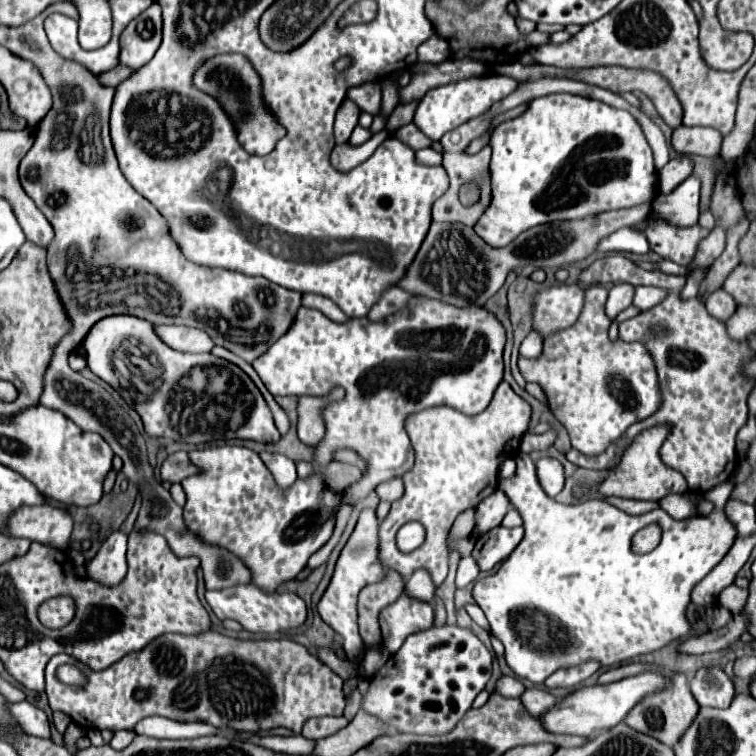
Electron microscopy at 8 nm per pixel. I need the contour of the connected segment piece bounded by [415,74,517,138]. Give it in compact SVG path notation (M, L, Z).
M491 74L491 76L473 76L473 78L463 78L457 82L449 82L437 88L431 88L423 100L417 106L415 112L415 124L429 136L429 138L441 138L445 132L455 130L457 126L465 124L471 118L477 118L485 114L495 102L501 98L509 96L517 88L517 82L507 76Z

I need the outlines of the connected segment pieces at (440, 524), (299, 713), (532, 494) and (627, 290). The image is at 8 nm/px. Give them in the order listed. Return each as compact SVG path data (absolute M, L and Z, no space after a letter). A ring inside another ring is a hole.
M503 380L497 390L495 396L491 400L491 404L475 416L465 416L459 410L453 410L449 406L435 406L429 410L423 410L415 416L407 418L407 434L411 438L411 446L415 450L415 466L411 468L411 472L407 472L403 476L405 482L405 494L403 498L399 498L387 518L383 520L381 528L379 528L379 560L397 570L403 578L409 578L415 570L427 570L431 574L431 580L435 586L440 586L448 574L448 547L447 547L447 532L453 524L453 520L457 518L457 514L461 514L467 508L473 508L481 502L483 496L489 496L491 492L497 490L497 468L505 456L505 452L517 452L521 438L525 434L525 430L529 427L530 421L530 405L519 398L517 394L513 394L511 386ZM417 520L425 526L427 530L427 540L423 546L419 546L417 550L403 554L397 550L395 546L395 532L405 524Z
M205 632L201 636L165 634L153 640L145 650L133 652L105 670L89 670L89 684L85 688L73 688L53 678L57 664L77 664L67 654L57 654L45 668L45 694L51 710L65 712L75 724L97 730L133 730L135 724L147 716L165 716L179 722L211 722L213 726L229 726L233 730L265 732L271 728L287 728L293 734L301 734L303 724L317 716L341 716L343 714L343 680L325 666L319 658L311 656L301 644L291 640L257 640L243 642L221 636L217 632Z
M523 452L517 460L515 476L501 480L499 488L521 514L525 536L497 572L477 580L473 588L473 598L489 620L491 636L505 646L509 668L519 678L543 684L543 680L559 668L569 668L591 658L599 660L603 666L619 664L633 656L659 650L671 640L685 636L689 632L685 608L691 602L693 586L721 562L735 540L735 526L723 514L723 506L733 490L733 484L727 484L719 484L704 493L705 497L715 499L715 510L709 516L693 516L689 520L671 520L661 508L641 516L629 516L605 500L565 506L543 492L537 480L535 462ZM649 524L661 526L661 542L655 550L637 554L631 550L631 540Z
M631 284L613 286L609 290L609 298L607 298L607 306L605 306L607 316L613 320L621 310L631 306L631 300L633 300L633 286Z

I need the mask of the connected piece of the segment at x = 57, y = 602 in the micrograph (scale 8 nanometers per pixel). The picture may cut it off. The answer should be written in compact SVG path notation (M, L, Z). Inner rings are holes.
M57 596L39 606L39 620L47 628L62 628L73 619L75 610L71 596Z

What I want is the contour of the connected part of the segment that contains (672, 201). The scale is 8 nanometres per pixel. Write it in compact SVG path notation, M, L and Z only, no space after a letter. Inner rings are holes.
M689 176L689 188L681 188L679 184L671 194L659 194L653 200L653 212L675 226L693 226L699 220L699 192L699 176Z

